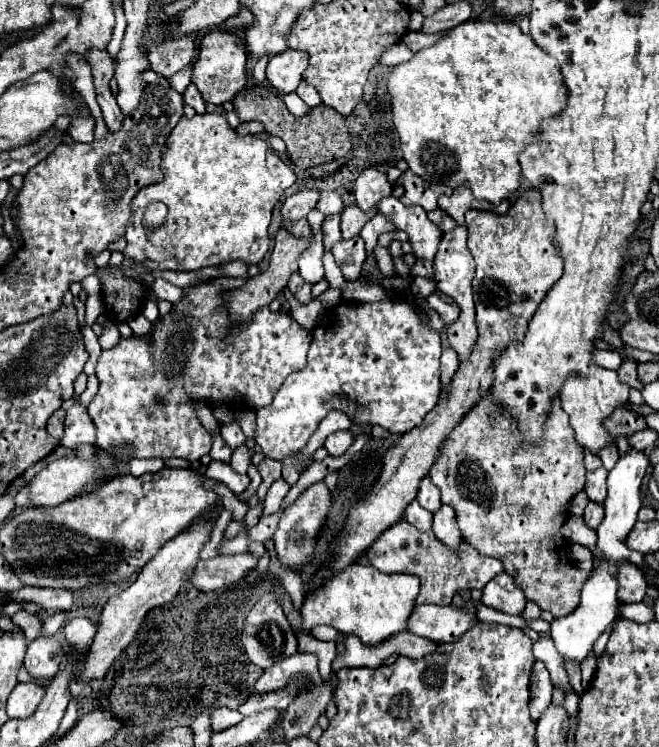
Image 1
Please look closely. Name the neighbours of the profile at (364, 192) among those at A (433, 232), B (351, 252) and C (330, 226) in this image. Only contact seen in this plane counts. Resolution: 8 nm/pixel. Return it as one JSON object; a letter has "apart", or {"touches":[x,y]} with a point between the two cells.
{"A":{"touches":[387,195]},"B":"apart","C":"apart"}

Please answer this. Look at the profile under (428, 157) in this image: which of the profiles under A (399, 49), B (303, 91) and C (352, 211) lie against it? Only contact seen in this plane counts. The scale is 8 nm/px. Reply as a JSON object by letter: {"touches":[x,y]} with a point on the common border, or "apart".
{"A":{"touches":[404,61]},"B":"apart","C":"apart"}

